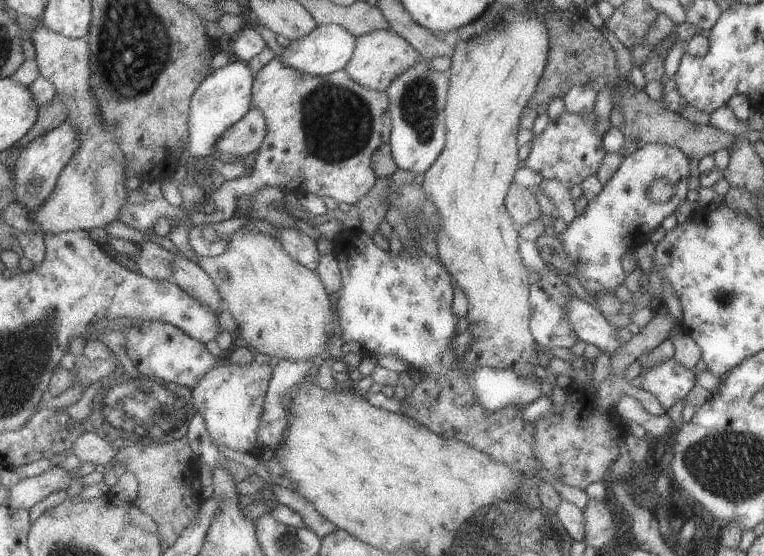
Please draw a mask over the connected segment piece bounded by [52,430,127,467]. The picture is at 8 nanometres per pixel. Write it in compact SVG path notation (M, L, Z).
M84 430L84 433L75 441L75 444L67 452L57 454L52 462L55 465L61 464L67 456L74 454L81 463L91 462L94 465L100 463L105 467L109 467L125 444L127 443L124 441L109 442L97 432L86 432Z

